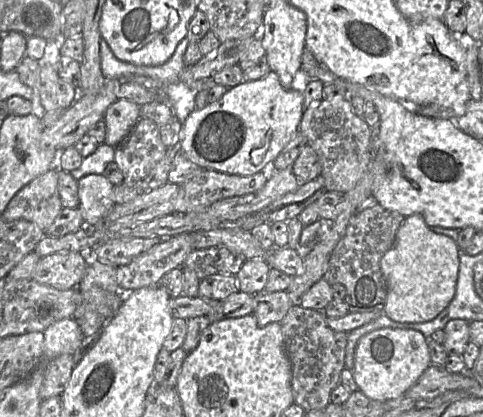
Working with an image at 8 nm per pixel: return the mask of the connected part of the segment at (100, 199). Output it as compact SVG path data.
M89 174L78 180L78 209L85 226L98 224L115 206L114 187L103 174Z

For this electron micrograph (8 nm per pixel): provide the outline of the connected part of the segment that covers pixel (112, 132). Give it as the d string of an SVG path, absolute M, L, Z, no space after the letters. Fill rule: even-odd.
M118 99L106 110L105 144L116 147L136 125L139 118L139 106L133 101Z

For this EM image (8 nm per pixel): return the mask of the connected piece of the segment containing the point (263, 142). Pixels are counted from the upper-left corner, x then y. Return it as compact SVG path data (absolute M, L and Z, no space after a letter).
M271 70L265 77L229 88L220 100L206 105L201 110L194 110L181 129L180 150L190 161L205 170L241 176L253 175L262 172L267 164L273 163L298 132L303 109L303 94L296 89L285 89L278 75Z

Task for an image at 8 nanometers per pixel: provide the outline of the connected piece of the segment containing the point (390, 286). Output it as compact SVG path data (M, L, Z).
M419 214L405 217L392 247L381 259L387 282L383 314L401 323L423 323L436 318L453 300L460 265L460 249L453 239L432 231Z

